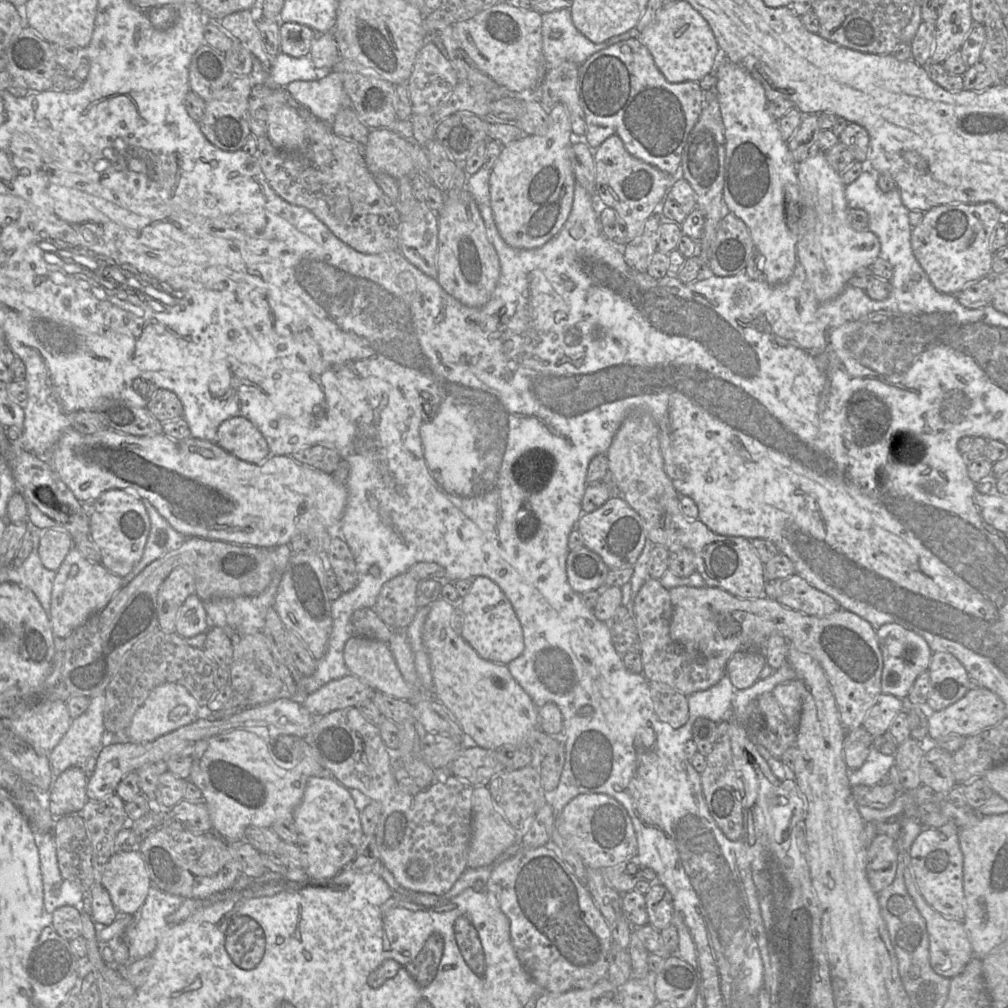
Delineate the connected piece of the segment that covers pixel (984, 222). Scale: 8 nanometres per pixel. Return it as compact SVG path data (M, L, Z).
M991 202L945 204L923 213L920 223L912 228L911 247L936 290L956 295L969 284L993 275L990 240L1001 221L1003 213Z

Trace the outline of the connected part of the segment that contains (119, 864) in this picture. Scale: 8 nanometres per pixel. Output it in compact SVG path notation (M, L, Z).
M137 848L114 853L106 864L100 878L97 877L96 882L101 882L108 891L118 914L136 914L144 904L151 887L144 859Z

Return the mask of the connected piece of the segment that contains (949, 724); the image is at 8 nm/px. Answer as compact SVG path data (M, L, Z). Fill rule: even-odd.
M980 687L969 690L960 700L947 708L929 713L928 737L936 741L950 734L969 737L983 730L996 726L1006 715L1005 704L1002 699L991 690Z

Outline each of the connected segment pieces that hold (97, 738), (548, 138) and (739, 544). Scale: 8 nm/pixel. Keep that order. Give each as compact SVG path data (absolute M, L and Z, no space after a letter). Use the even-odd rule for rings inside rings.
M105 693L90 698L90 705L88 709L81 716L71 721L71 725L68 728L66 734L63 736L58 745L47 755L50 764L50 769L53 775L53 782L54 779L58 777L62 772L73 766L77 766L85 772L87 760L90 757L98 758L98 754L105 743L118 743L118 742L106 742L106 733L108 732L104 728L103 720L104 707L105 707Z
M558 103L555 106L553 106L551 111L549 112L549 127L544 135L523 136L520 139L515 140L510 144L502 147L500 155L490 172L489 189L490 189L490 203L491 203L491 209L493 211L494 221L501 238L505 241L507 245L516 249L524 249L524 250L540 248L544 244L546 244L551 238L557 235L557 233L561 230L561 228L565 224L572 208L574 186L575 186L575 177L573 175L571 165L571 146L573 143L571 142L571 132L572 130L568 111L563 104Z
M636 409L627 415L615 433L606 455L610 481L616 492L641 517L649 540L666 548L681 546L689 549L694 556L696 571L702 576L706 586L721 588L739 598L758 598L764 595L765 564L753 548L751 541L745 537L716 534L699 519L690 520L683 514L680 495L665 471L657 425L646 410Z

